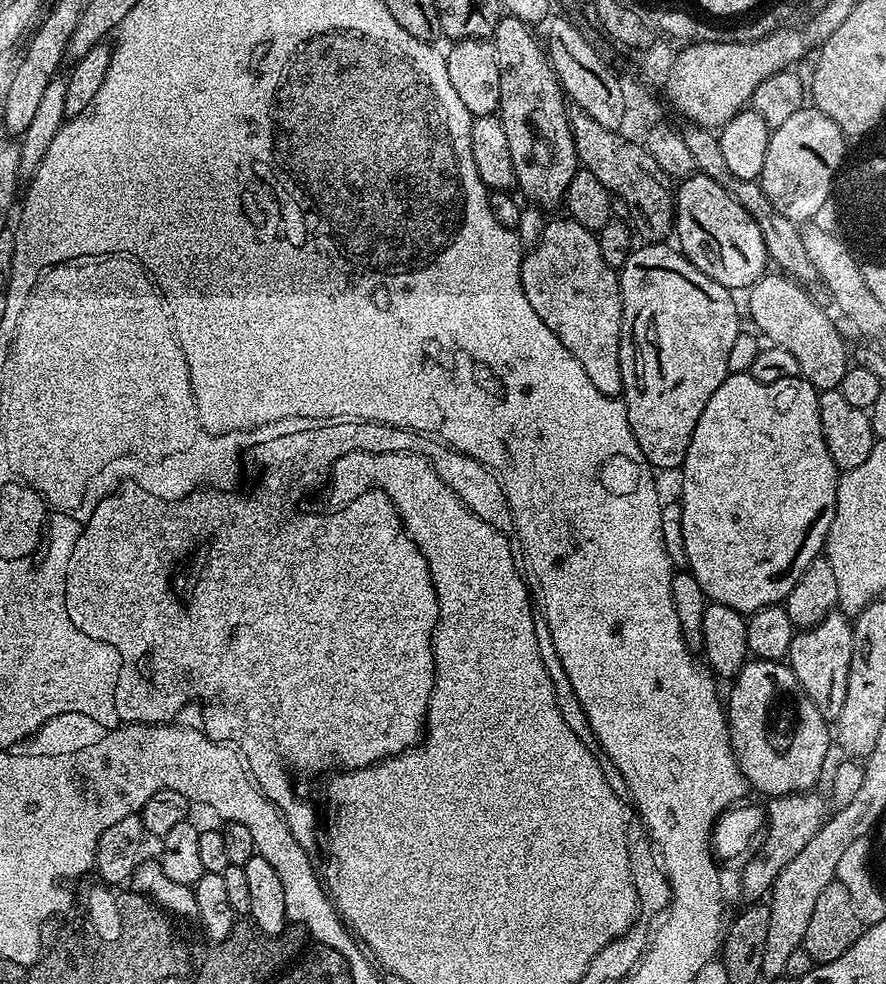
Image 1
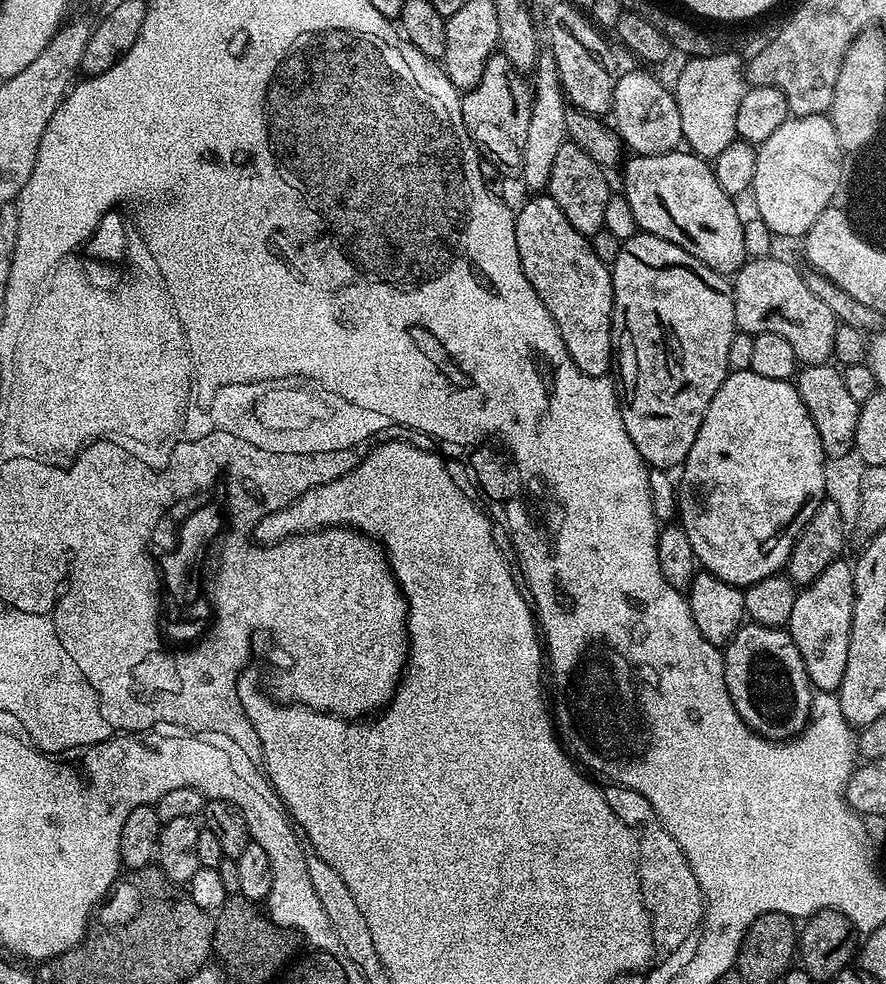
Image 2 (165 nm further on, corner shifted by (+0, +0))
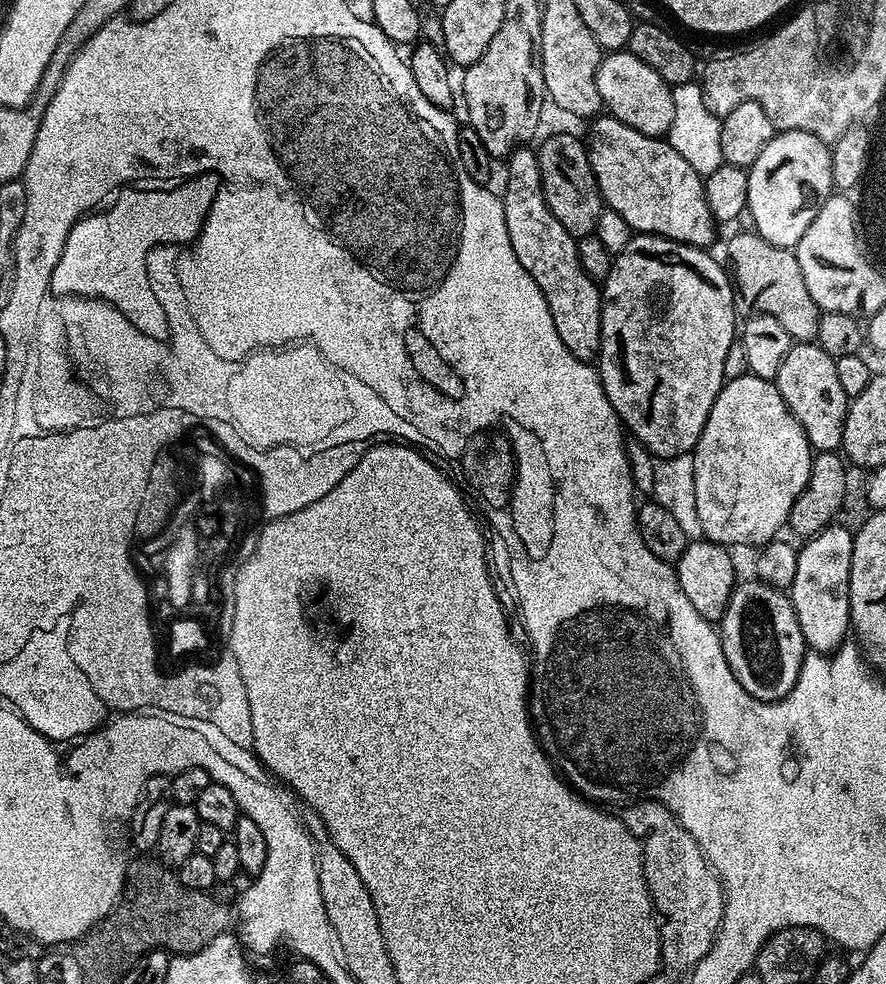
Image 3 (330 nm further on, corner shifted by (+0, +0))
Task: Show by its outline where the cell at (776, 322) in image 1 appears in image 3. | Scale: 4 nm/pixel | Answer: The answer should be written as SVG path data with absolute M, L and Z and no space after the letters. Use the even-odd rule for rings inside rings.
M755 230L736 232L728 240L728 260L734 292L739 307L743 311L745 308L745 313L775 318L786 329L786 334L792 336L793 341L815 341L821 311L814 298L810 298L810 290L806 290L802 266L798 266L793 249L774 246Z

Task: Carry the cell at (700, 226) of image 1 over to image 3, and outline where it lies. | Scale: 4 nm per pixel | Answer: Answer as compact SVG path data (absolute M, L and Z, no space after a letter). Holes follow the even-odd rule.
M611 114L597 115L591 124L592 133L586 136L586 147L603 203L622 214L633 233L665 236L667 240L677 240L679 244L693 244L695 248L707 249L708 243L716 236L718 225L706 206L704 181L694 166L690 166L690 162L686 162L686 158L682 158L682 154L678 154L667 139L642 134Z

